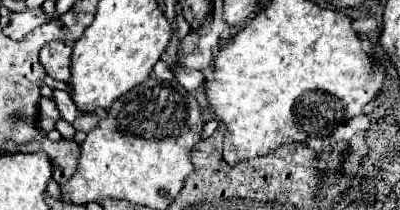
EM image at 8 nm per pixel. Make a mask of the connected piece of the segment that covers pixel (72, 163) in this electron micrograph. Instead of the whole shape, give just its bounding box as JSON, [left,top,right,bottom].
[18,136,78,184]

